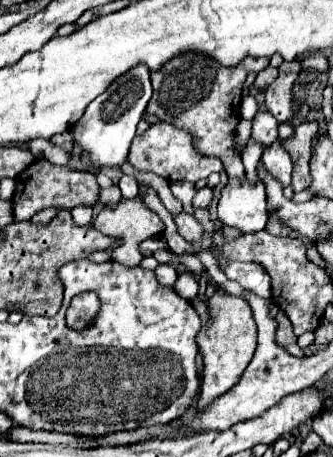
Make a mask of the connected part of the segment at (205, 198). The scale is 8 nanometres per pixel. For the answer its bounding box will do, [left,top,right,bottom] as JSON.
[193,188,213,208]

